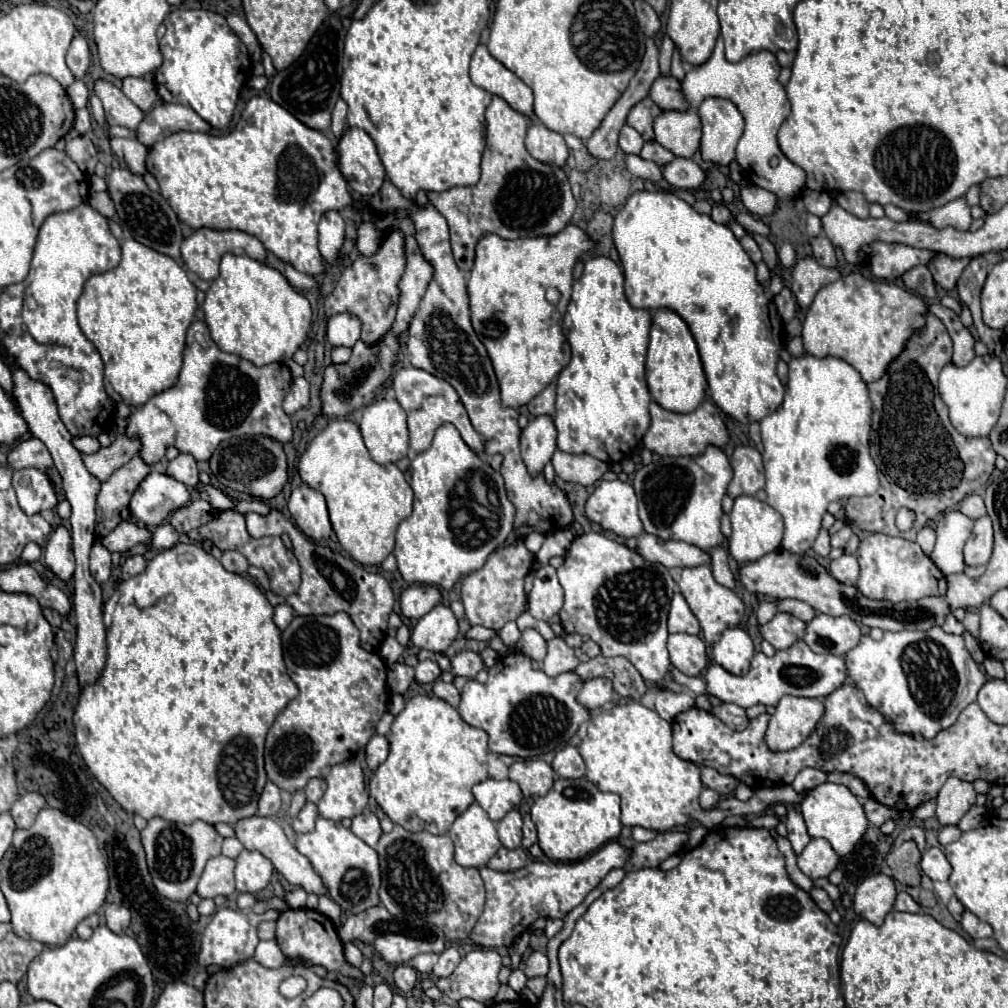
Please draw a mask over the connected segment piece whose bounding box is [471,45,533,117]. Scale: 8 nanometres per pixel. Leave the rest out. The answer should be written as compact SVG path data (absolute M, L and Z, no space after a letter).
M479 45L471 59L471 81L491 95L503 97L515 111L527 117L533 115L533 91L515 73L491 57L485 45Z

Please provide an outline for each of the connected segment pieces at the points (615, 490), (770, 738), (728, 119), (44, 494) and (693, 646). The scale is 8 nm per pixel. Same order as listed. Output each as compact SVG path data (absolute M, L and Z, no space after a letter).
M601 481L585 503L585 517L621 539L639 537L643 525L637 515L637 497L629 483Z
M785 695L771 715L765 733L767 747L771 751L789 751L799 747L803 739L807 739L807 735L815 729L823 709L825 707L821 699Z
M707 97L697 109L703 125L701 155L705 161L729 165L743 135L743 115L735 103L721 97Z
M17 469L13 471L13 489L17 501L27 515L41 513L57 507L57 497L51 481L39 469Z
M675 633L667 641L671 665L689 677L699 677L707 669L707 647L697 635Z

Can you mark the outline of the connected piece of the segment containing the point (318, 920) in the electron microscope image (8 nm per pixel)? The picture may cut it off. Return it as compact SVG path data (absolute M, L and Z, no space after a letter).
M287 909L277 919L277 943L293 967L323 967L327 971L337 971L357 983L363 981L361 969L347 963L343 953L343 943L337 935L333 921L313 909Z

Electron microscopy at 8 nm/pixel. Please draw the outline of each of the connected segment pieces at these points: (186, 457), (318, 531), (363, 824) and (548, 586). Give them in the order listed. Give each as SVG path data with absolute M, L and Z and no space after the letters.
M181 453L177 459L173 459L167 465L167 475L179 479L181 483L187 483L187 487L195 487L199 483L199 471L197 461L189 453Z
M301 485L297 487L291 497L289 497L289 513L295 519L297 527L313 541L321 541L331 537L333 529L331 529L331 521L329 521L329 511L325 505L325 497L307 487Z
M369 811L353 817L351 831L353 831L359 839L363 839L367 845L371 845L371 847L377 845L379 837L381 837L381 833L383 833L381 827L379 827L379 819L377 819L373 813L369 813Z
M543 565L533 575L533 589L529 593L529 613L535 619L547 621L563 607L563 587L557 579L557 571L551 565Z

